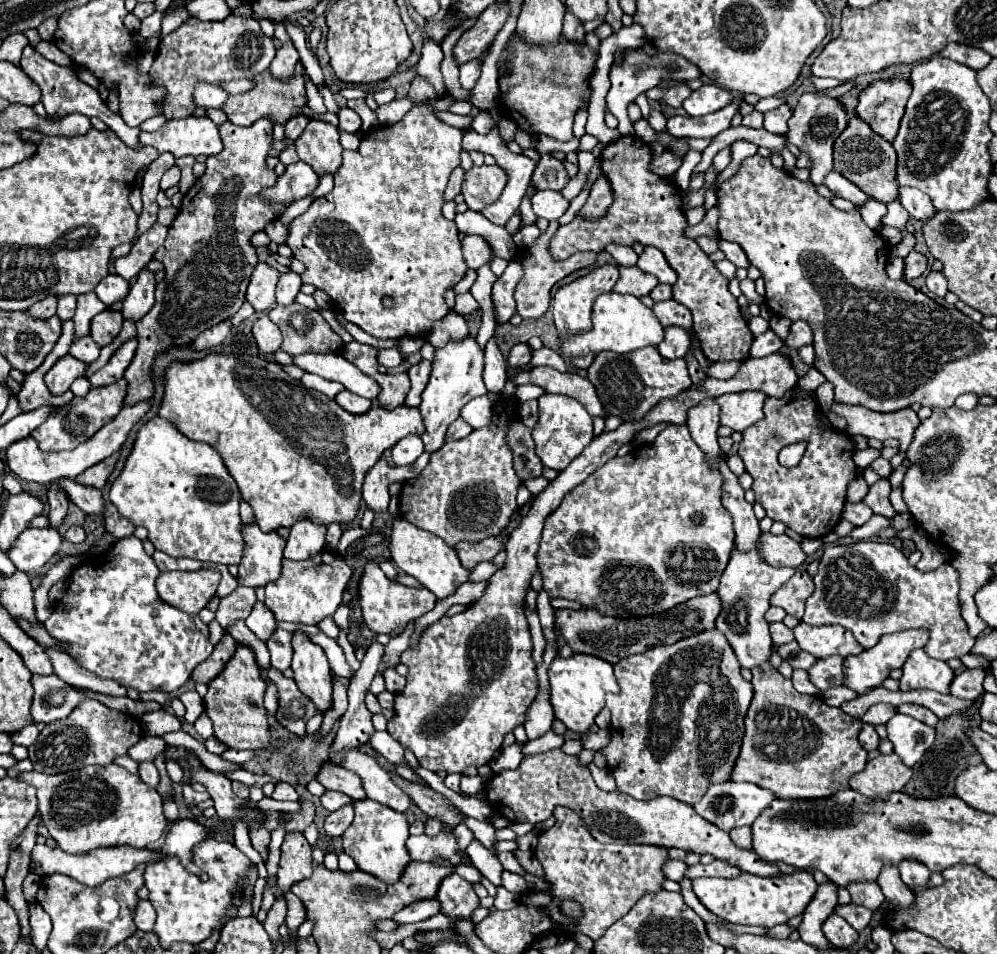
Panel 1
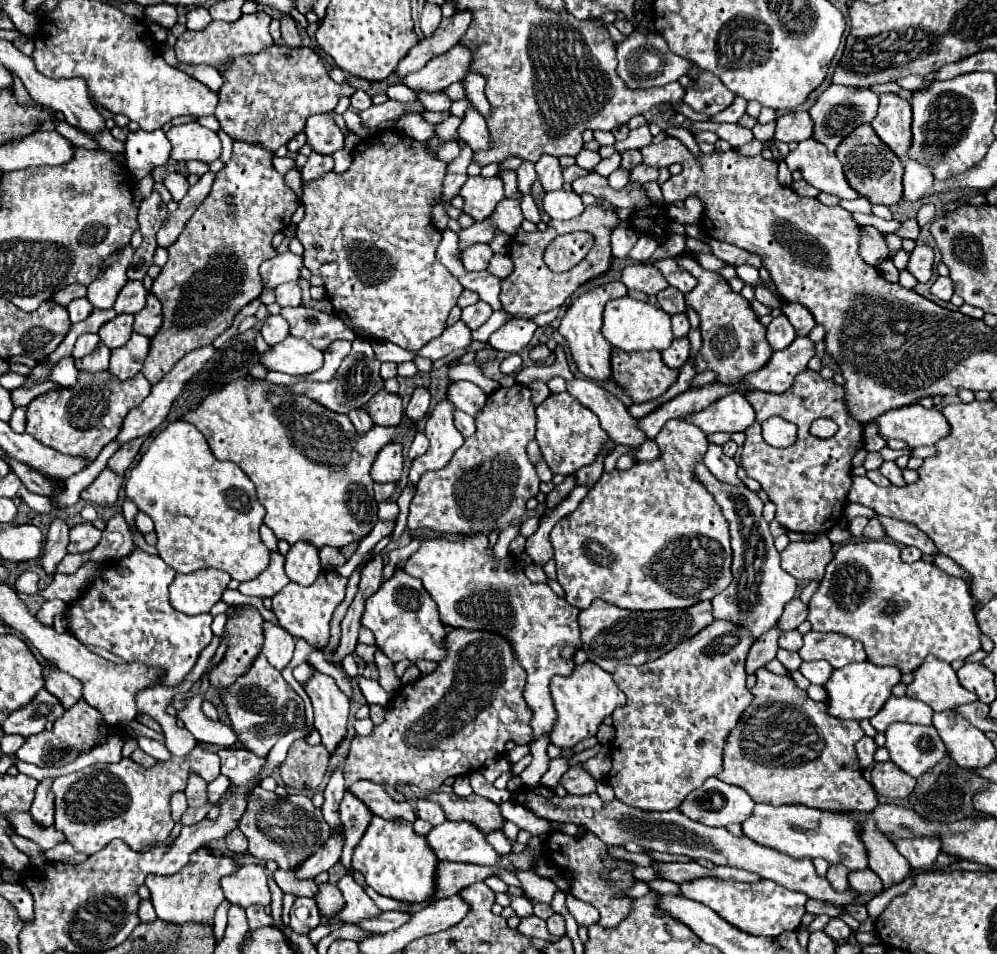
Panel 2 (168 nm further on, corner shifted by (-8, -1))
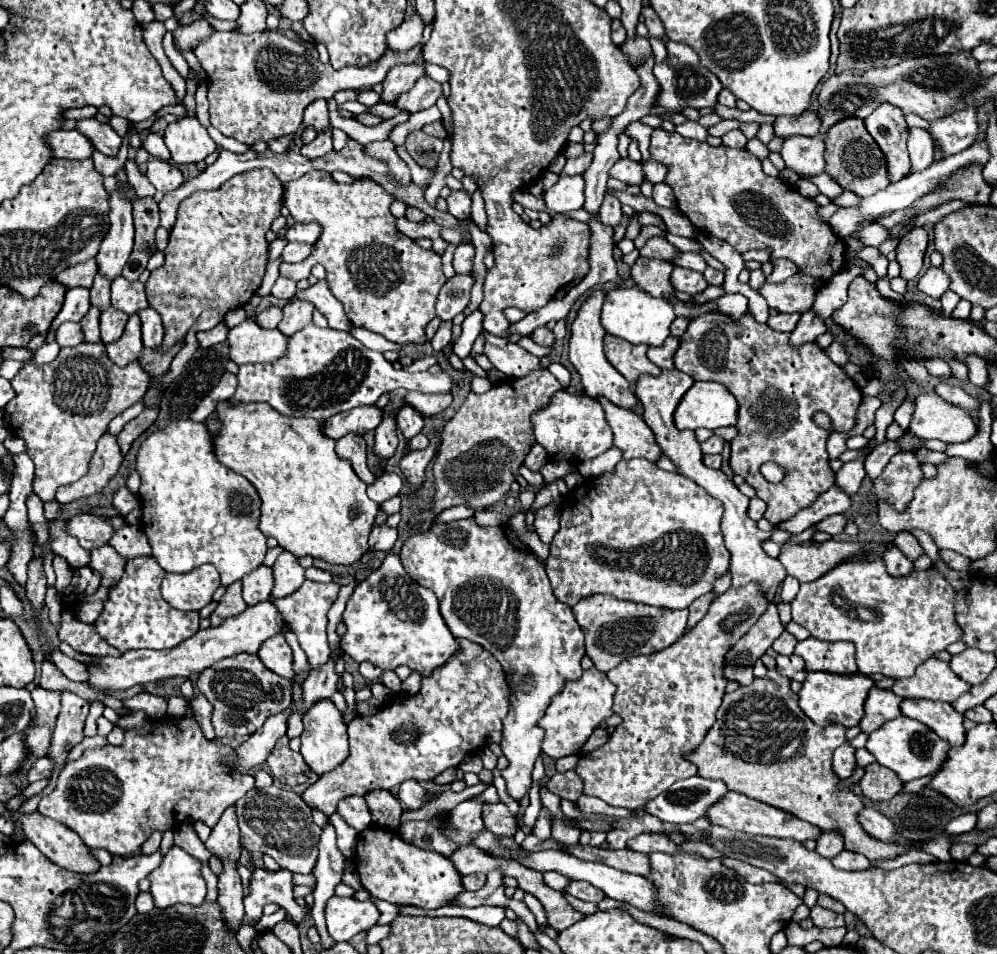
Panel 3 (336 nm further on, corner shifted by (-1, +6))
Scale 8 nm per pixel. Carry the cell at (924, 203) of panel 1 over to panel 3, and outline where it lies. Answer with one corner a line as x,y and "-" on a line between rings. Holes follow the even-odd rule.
909,127
907,147
909,147
909,155
911,155
911,165
913,165
911,173
917,173
917,171
923,171
925,167
929,167
929,163
933,161
933,139
927,133
927,129

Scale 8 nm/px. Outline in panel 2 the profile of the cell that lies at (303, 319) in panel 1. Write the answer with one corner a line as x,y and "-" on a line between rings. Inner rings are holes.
304,306
282,308
280,314
288,320
292,336
308,340
318,350
326,350
332,342
340,338
356,338
356,334
352,334
352,330
348,330
348,326
344,326
344,322
336,314
324,314

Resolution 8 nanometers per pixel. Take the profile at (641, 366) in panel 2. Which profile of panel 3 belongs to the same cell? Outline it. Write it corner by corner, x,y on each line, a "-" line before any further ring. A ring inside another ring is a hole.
605,335
605,355
609,363
633,385
639,375
657,375
661,369
653,365
647,355
647,345
631,345
629,341
615,337
615,335

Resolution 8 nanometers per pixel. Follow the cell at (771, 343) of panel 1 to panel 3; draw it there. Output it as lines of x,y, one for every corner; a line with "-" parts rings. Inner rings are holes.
777,313
777,315
771,315
771,317
769,317
767,325
769,325
771,329
775,329
775,331
791,333
793,327
797,325
799,317
801,317
801,315
797,315
797,313

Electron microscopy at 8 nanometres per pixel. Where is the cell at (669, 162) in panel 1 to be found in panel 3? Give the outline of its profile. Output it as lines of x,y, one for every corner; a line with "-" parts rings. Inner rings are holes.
629,157
627,159
619,159
611,167
609,175
619,179
619,181
623,181
623,183
627,183
627,185
637,185
639,187
643,183
643,167
641,167
641,163
631,161

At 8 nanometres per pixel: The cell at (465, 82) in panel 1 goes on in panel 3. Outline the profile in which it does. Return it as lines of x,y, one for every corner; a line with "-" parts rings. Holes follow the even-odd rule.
423,75
417,79
413,89
409,89
405,95
401,95
397,99
397,107
405,109
409,113
417,113
417,111
423,111
423,109
429,109
431,105
435,105
439,95
441,95
441,83

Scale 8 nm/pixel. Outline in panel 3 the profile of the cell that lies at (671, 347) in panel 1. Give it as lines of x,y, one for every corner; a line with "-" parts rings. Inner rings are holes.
669,337
665,339
663,345
659,347
649,347
647,349
647,357
661,369
673,369
673,355
679,347
679,339
677,337

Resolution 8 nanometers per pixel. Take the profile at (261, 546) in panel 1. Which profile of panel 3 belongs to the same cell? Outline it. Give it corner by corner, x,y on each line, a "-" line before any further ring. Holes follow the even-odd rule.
261,565
257,571
245,575
243,583
243,599
247,605
257,605
269,599
269,591
273,587
273,571
271,567

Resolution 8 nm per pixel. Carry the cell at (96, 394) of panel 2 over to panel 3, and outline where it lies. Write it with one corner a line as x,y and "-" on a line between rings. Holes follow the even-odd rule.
83,341
77,347
63,347
55,361
37,365
33,359
23,363
11,379
15,397
5,405
9,429
25,441
27,455
35,463
33,491
43,501
53,501
61,485
81,479
89,471
97,439
121,411
131,407
147,391
149,375
137,361
117,367
105,351
105,343

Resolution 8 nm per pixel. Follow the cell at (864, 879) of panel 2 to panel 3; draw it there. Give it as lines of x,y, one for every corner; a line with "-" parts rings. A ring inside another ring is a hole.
843,849
839,855
835,855
831,859
831,863
837,869
845,869
845,871
859,871
859,869
865,869
865,867
871,865
865,855
859,855
859,853
853,853
853,851
847,851
847,849

